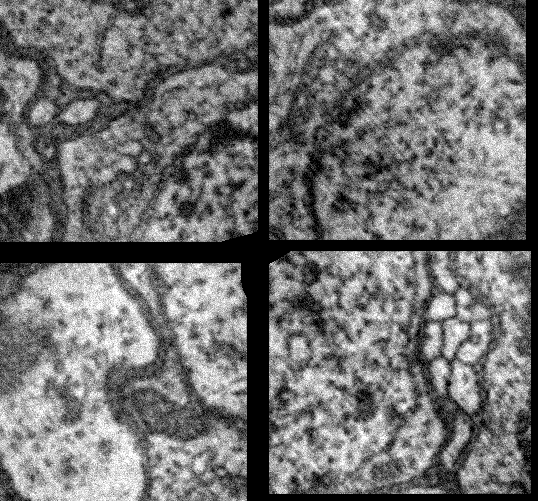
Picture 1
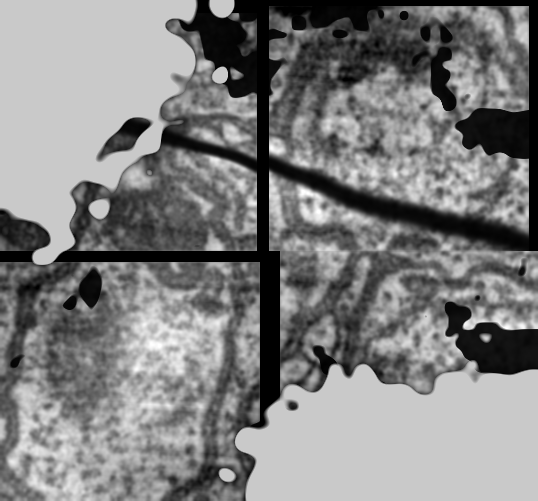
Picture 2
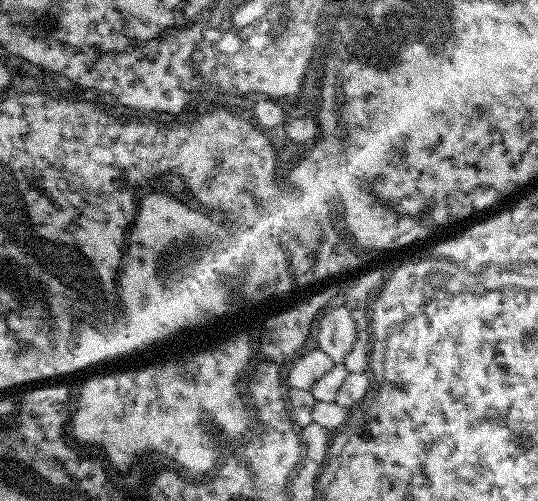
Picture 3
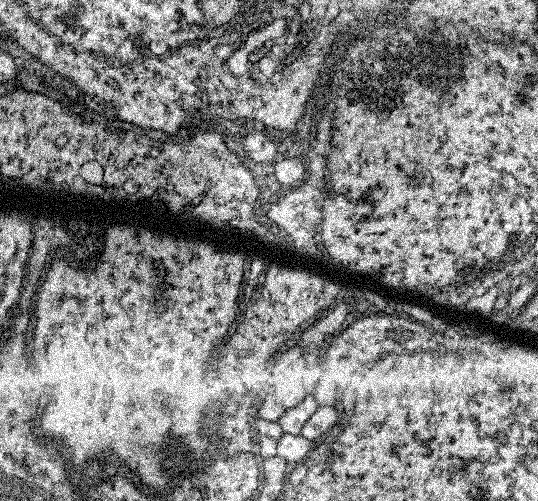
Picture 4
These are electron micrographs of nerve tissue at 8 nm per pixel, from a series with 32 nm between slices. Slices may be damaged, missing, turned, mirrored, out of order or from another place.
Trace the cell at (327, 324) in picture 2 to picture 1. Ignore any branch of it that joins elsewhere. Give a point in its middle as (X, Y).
(462, 388)

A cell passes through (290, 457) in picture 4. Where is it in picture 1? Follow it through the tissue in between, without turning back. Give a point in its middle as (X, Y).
(441, 305)

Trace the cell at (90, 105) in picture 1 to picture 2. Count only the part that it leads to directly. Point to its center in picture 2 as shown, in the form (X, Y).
(234, 135)

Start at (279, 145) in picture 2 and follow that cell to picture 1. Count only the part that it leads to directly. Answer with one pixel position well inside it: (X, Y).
(42, 110)

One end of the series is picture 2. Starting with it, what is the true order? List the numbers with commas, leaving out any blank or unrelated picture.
2, 3, 4, 1

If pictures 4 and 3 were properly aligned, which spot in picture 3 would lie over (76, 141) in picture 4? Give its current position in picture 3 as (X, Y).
(80, 129)

